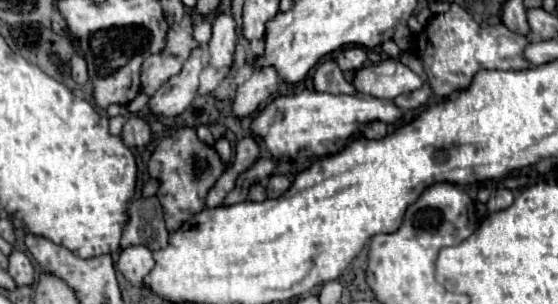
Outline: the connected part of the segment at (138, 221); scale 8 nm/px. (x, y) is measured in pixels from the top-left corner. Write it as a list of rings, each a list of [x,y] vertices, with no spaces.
[[[142,197],[130,203],[130,221],[124,227],[120,247],[144,245],[152,253],[168,245],[168,231],[164,227],[164,217],[158,197]]]

